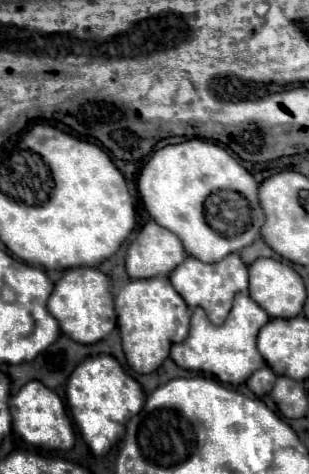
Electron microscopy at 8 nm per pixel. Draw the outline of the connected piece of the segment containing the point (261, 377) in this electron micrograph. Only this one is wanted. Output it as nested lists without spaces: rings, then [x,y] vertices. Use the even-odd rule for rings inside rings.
[[[263,367],[259,371],[255,371],[249,381],[247,381],[247,387],[257,395],[257,397],[263,397],[267,395],[271,389],[273,389],[273,383],[275,383],[277,375],[269,369],[269,367]]]

